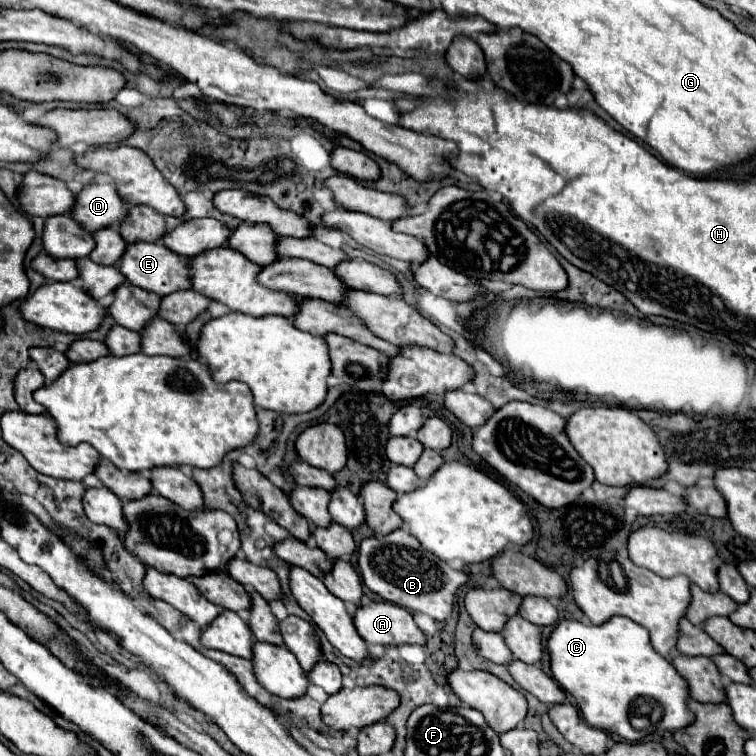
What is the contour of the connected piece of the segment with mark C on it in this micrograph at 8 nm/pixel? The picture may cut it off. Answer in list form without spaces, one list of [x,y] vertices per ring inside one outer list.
[[[613,617],[603,625],[559,621],[547,639],[547,647],[555,681],[575,697],[583,719],[591,727],[617,733],[629,743],[641,741],[651,731],[635,731],[629,723],[629,707],[635,697],[653,697],[663,705],[663,719],[655,725],[659,731],[673,733],[693,721],[693,713],[687,707],[687,681],[651,647],[649,631],[635,621],[627,617]]]

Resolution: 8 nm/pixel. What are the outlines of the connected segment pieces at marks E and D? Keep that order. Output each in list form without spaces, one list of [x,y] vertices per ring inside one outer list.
[[[133,243],[127,247],[125,255],[121,257],[119,271],[127,277],[127,281],[135,287],[155,291],[159,295],[169,295],[179,289],[191,289],[191,271],[189,259],[175,255],[163,243]]]
[[[107,183],[87,185],[77,195],[77,205],[73,211],[73,219],[91,233],[105,227],[119,227],[127,215],[127,207],[117,195],[117,189]]]

